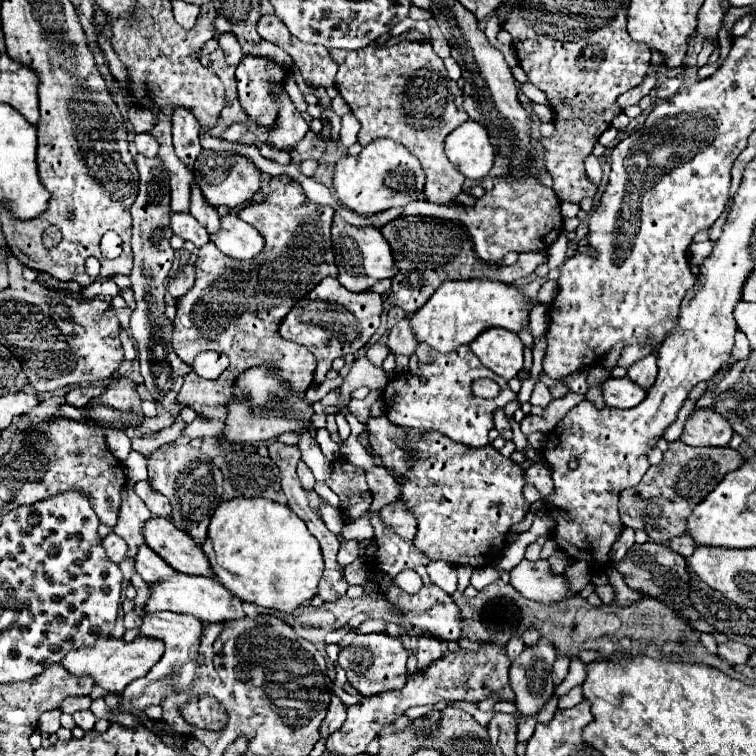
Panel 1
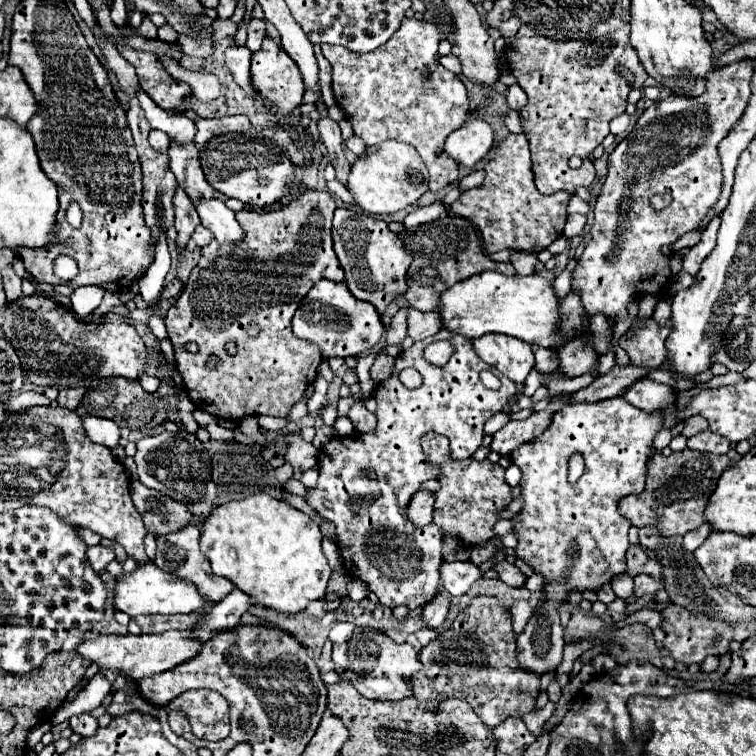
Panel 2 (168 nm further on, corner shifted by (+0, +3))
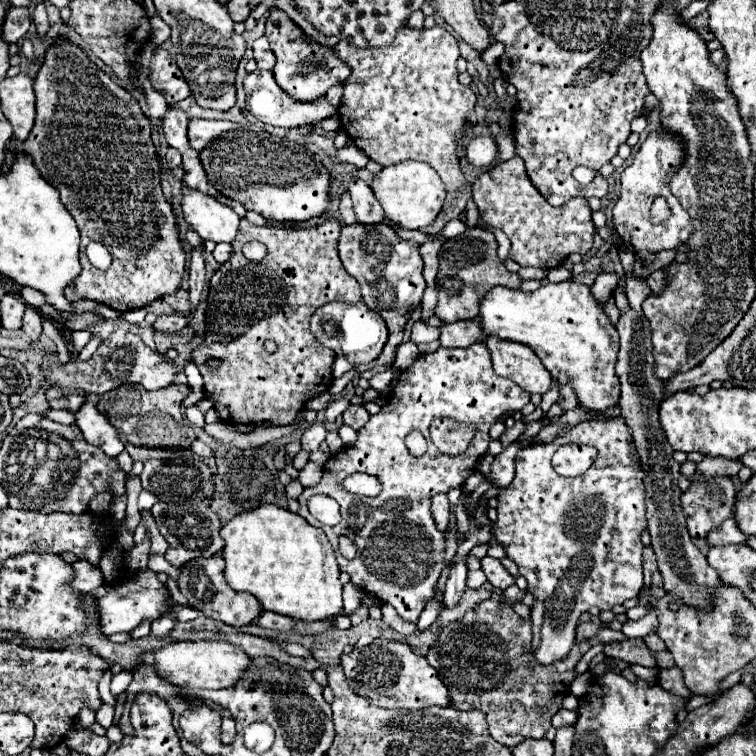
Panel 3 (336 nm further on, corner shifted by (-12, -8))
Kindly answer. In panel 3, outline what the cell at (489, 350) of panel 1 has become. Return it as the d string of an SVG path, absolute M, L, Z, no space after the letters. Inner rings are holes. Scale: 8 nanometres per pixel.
M488 336L486 346L492 354L494 372L498 376L514 380L530 394L544 394L550 390L552 376L542 366L540 358L532 352L532 348L510 340L500 340L496 336Z

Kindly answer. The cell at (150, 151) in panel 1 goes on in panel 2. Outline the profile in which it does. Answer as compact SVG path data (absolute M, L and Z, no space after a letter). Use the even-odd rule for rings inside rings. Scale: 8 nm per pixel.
M152 129L150 131L150 145L152 149L156 149L158 153L168 153L168 145L170 145L170 139L164 131L156 131Z

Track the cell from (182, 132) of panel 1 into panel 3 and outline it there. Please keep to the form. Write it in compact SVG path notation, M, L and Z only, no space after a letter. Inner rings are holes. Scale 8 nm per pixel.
M156 48L152 62L150 62L150 82L154 84L156 90L160 90L166 98L166 102L172 106L184 98L190 96L188 84L182 78L180 68L176 66L176 60L168 54L166 48Z

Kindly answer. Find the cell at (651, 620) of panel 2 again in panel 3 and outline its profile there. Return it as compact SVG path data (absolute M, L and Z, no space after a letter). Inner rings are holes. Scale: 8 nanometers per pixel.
M484 600L476 608L472 608L472 612L466 612L460 620L450 622L442 628L436 644L426 654L426 660L436 670L456 672L454 708L484 712L492 738L508 748L514 748L516 744L528 738L540 740L546 736L546 732L552 726L550 718L562 708L562 700L564 696L568 696L570 684L576 678L574 668L578 660L598 642L608 644L614 640L620 642L624 638L626 636L622 632L600 628L594 638L574 644L572 652L564 660L558 660L556 664L536 664L536 658L532 656L532 646L530 646L532 642L530 620L524 620L518 614L514 616L512 606L506 602ZM474 624L480 624L480 628L476 628ZM476 640L478 644L474 644ZM468 670L478 670L478 676L458 674ZM502 676L506 676L506 682L502 680Z

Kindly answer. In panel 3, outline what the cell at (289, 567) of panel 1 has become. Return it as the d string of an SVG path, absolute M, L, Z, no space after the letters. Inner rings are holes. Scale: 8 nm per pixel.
M264 504L234 516L220 530L220 534L226 542L222 550L222 558L226 560L226 582L234 590L254 594L264 610L272 610L296 620L326 620L342 614L342 582L334 550L328 544L324 532L304 522L302 516L276 504Z

